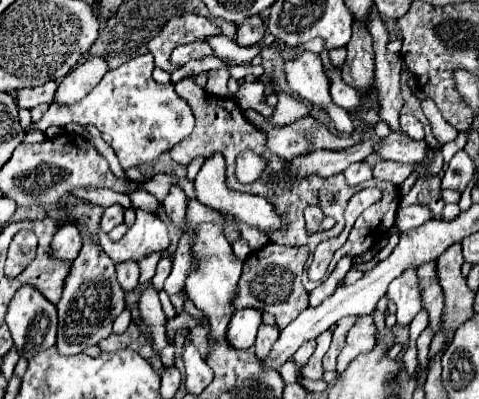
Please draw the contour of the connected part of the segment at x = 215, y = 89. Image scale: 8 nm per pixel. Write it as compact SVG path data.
M220 68L220 70L214 70L214 72L208 72L208 84L206 84L206 92L208 94L214 94L214 96L230 96L226 84L230 80L230 72L228 68Z

